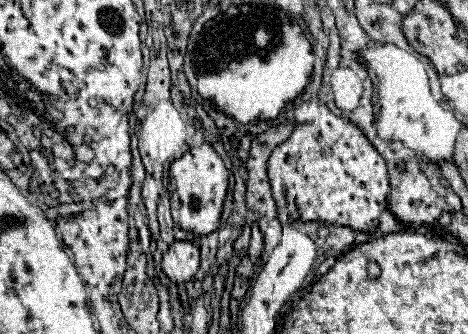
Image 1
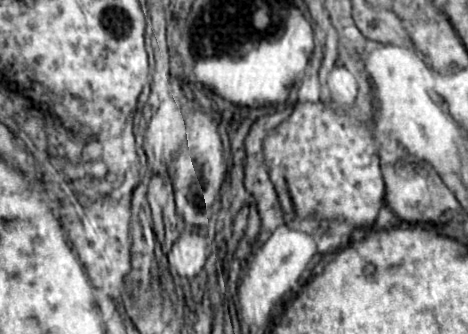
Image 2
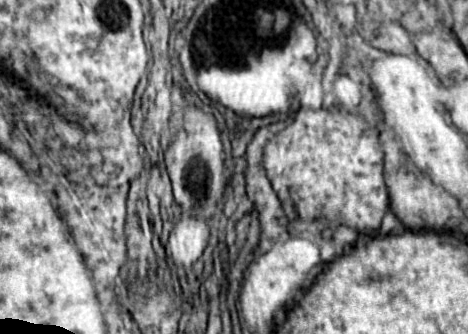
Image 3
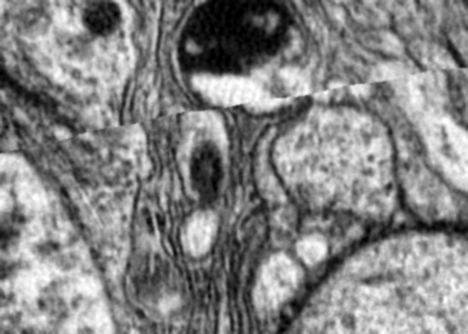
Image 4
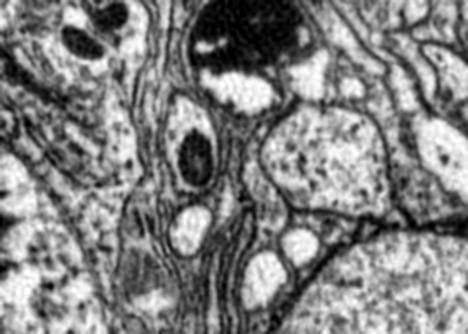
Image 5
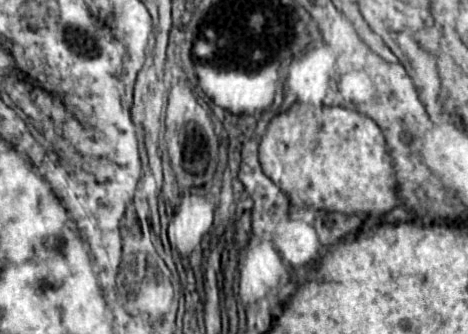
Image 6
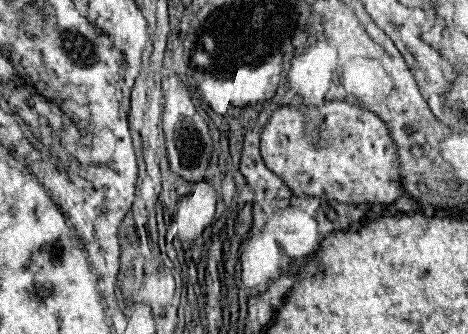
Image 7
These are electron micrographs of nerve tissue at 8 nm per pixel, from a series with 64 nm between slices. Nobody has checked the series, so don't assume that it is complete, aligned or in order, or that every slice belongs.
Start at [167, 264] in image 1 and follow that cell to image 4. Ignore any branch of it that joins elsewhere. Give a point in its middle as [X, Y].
[199, 234]

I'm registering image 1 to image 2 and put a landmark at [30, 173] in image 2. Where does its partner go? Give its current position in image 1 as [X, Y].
[25, 173]

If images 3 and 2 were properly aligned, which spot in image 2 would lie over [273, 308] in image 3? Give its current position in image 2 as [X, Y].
[270, 299]

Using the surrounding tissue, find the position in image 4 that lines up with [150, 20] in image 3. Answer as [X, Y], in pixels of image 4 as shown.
[140, 22]

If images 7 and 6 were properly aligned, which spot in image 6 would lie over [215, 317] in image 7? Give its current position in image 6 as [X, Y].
[213, 324]

